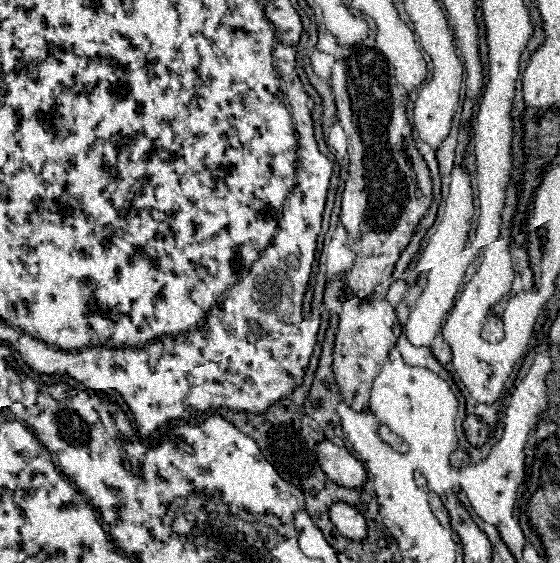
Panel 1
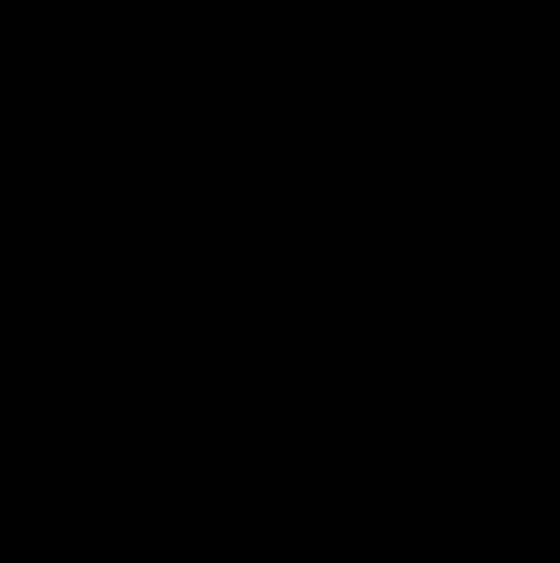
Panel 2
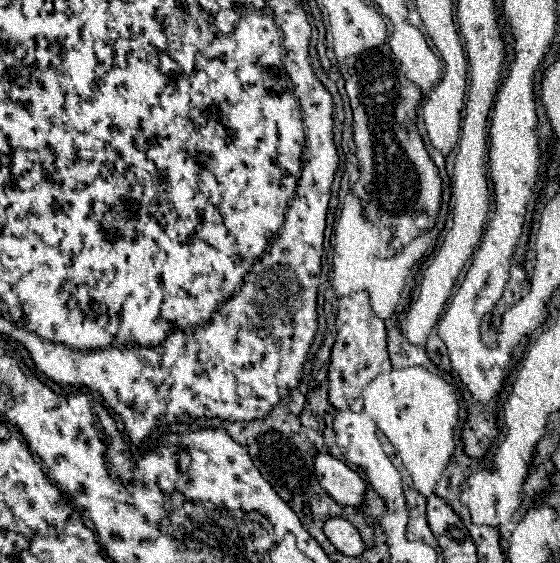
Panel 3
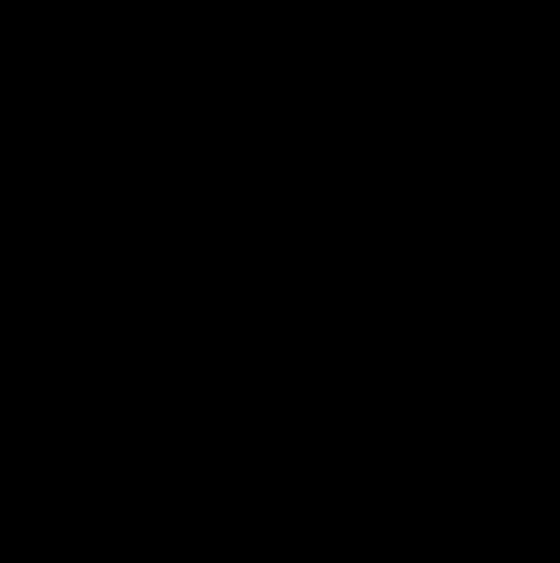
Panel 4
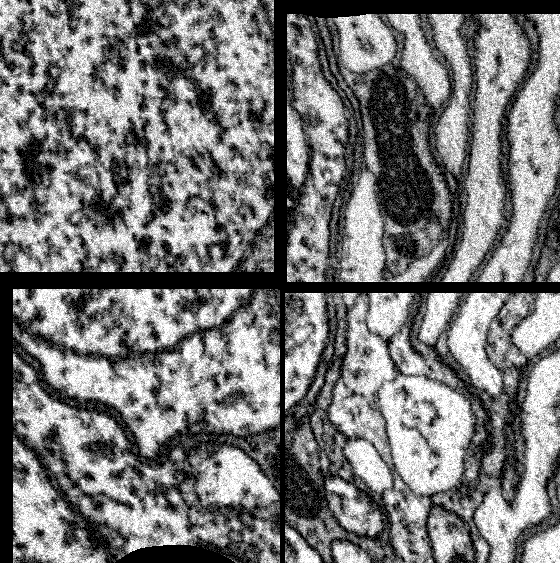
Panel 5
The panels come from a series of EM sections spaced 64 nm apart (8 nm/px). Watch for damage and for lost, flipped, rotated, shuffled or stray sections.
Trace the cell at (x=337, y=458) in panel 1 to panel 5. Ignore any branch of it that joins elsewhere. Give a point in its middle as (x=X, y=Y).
(x=355, y=512)

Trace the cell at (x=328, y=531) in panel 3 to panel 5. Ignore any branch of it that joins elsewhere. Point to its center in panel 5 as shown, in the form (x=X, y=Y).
(x=354, y=560)

